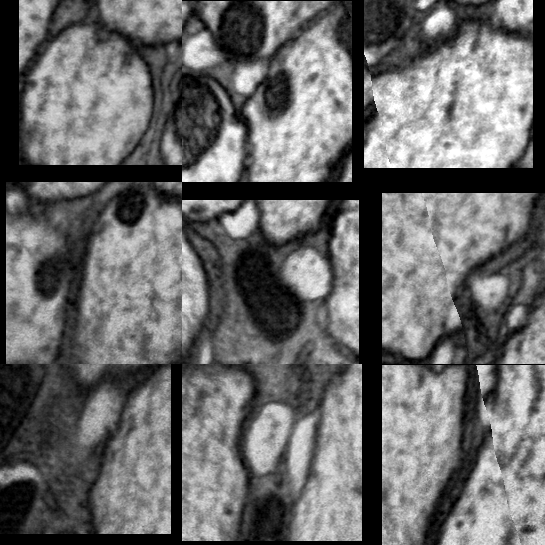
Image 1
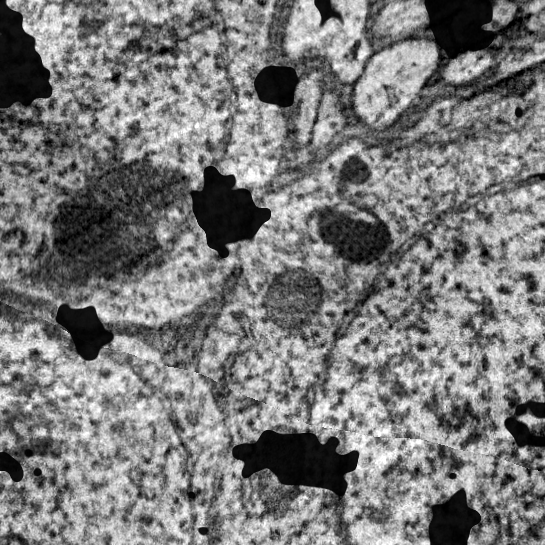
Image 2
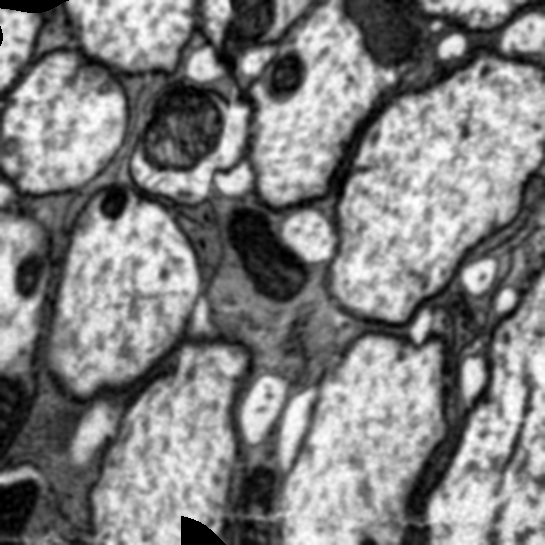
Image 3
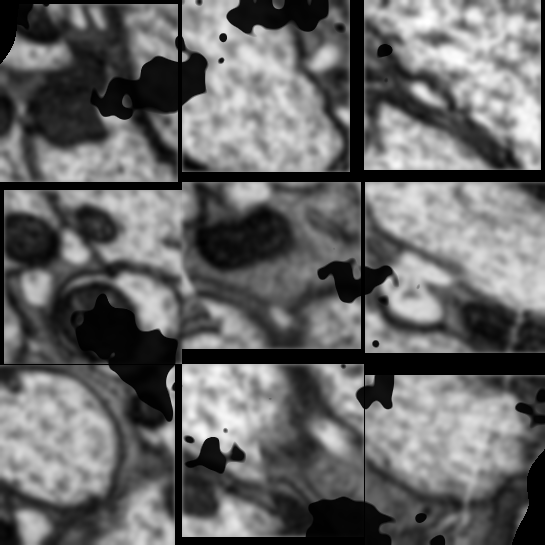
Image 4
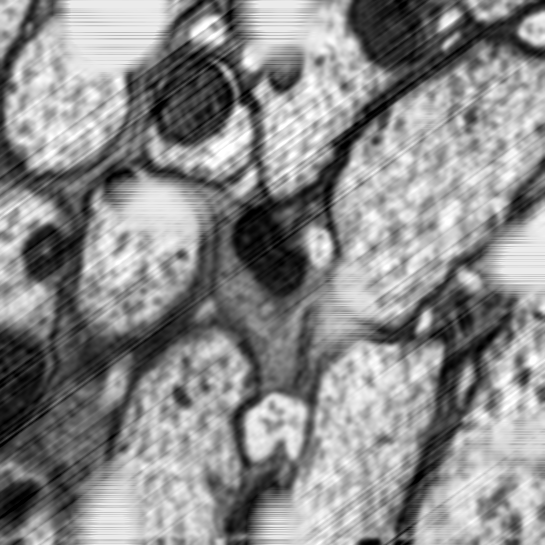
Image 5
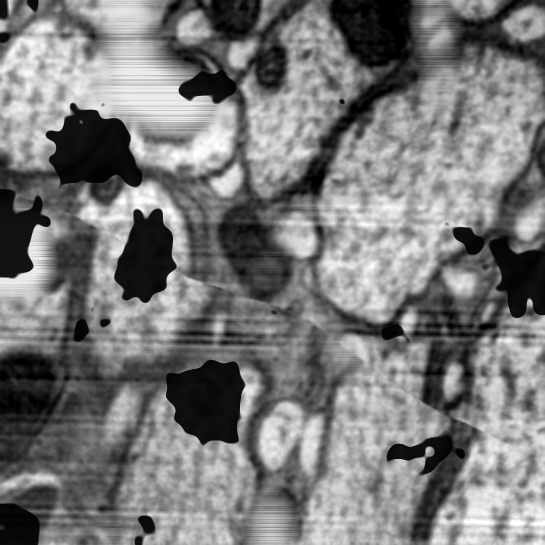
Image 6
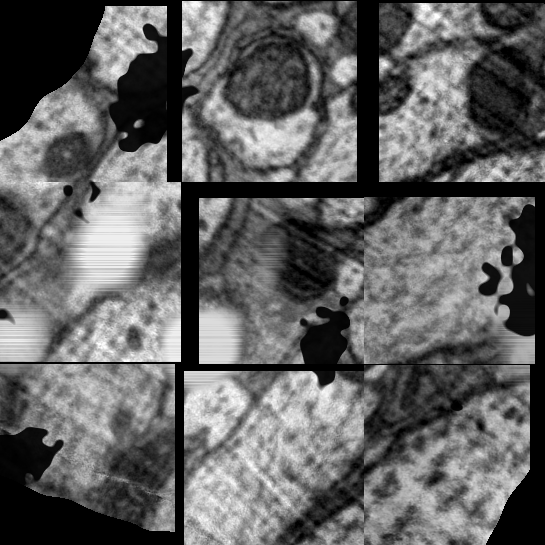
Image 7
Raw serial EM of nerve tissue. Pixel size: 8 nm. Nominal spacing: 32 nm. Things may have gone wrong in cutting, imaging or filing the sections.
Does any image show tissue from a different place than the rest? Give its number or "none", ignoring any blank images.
2

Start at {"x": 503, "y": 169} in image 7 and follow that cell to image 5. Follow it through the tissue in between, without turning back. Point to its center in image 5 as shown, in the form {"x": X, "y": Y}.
{"x": 432, "y": 180}

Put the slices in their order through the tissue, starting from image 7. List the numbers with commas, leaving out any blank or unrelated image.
7, 5, 4, 6, 1, 3

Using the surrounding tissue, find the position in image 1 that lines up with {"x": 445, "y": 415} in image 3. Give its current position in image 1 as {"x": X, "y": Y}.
{"x": 463, "y": 444}

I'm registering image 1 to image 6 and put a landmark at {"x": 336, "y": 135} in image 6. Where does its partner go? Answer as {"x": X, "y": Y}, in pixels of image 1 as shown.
{"x": 343, "y": 157}

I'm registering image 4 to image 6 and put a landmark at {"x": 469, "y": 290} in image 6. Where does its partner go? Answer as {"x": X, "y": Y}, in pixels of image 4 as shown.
{"x": 339, "y": 51}

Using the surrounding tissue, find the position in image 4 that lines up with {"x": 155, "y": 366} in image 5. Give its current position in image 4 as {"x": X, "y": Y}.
{"x": 317, "y": 386}

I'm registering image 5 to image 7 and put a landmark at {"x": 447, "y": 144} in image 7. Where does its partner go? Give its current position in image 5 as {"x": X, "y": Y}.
{"x": 362, "y": 92}

